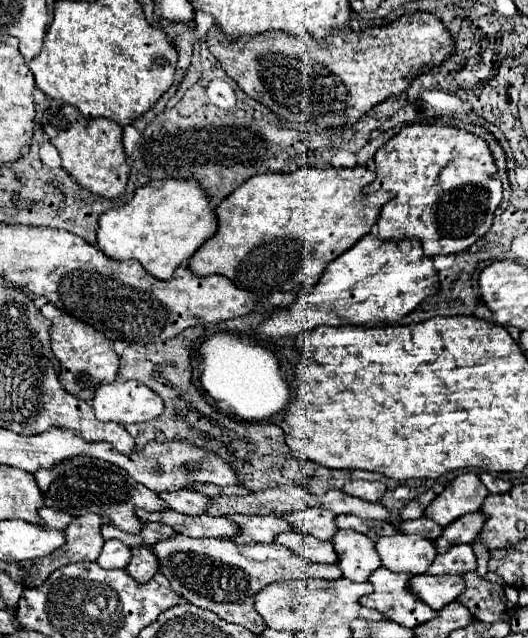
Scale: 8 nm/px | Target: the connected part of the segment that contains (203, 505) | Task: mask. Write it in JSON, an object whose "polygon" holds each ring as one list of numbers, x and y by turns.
{"polygon":[[180,490,176,494,160,494,160,498,180,514,204,514,210,506,210,496,190,490]]}

